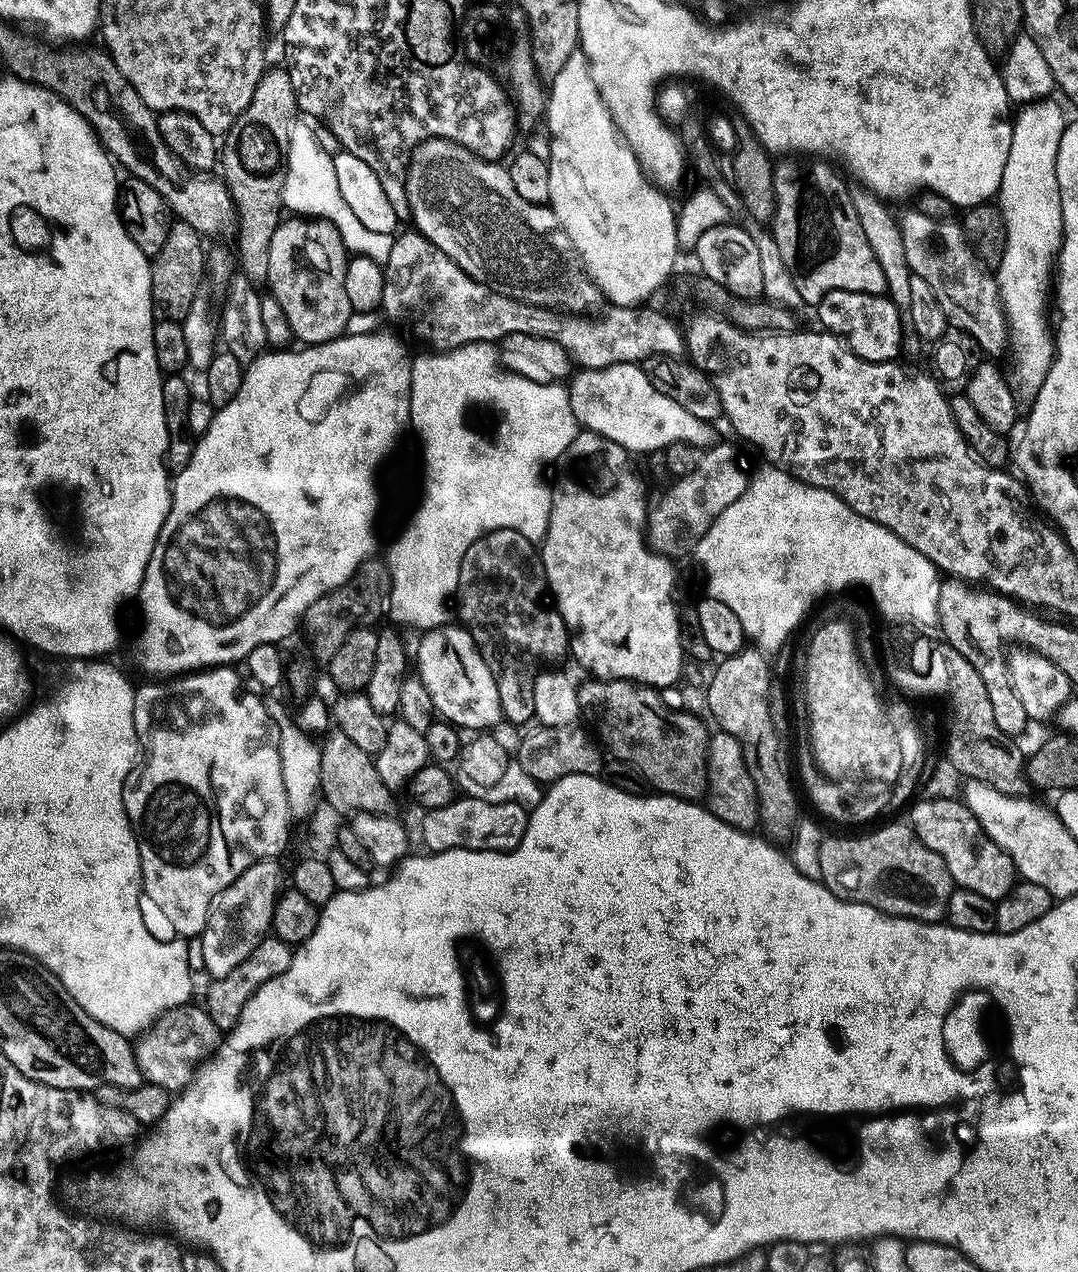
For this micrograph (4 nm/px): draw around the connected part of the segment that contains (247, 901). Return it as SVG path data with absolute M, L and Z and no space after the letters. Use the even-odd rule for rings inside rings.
M276 858L254 862L254 866L242 870L242 874L238 874L238 878L234 878L234 882L226 886L226 890L218 890L218 894L214 894L206 926L198 937L200 960L209 972L209 977L230 974L230 970L234 970L234 966L239 966L241 962L246 962L254 946L258 946L258 942L269 935L274 906L282 891L280 862Z

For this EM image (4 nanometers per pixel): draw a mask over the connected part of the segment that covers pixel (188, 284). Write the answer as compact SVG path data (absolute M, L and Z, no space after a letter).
M176 220L170 226L170 234L166 238L166 246L156 256L151 257L152 265L152 302L155 311L165 320L178 320L183 322L193 311L192 303L200 292L200 283L206 280L206 247L202 241L201 233L194 230L194 226L185 220Z

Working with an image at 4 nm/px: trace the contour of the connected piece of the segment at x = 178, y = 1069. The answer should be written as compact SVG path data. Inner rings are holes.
M189 1002L157 1016L135 1041L136 1061L141 1077L147 1083L164 1087L171 1094L179 1094L189 1082L198 1065L216 1051L222 1039L222 1030L210 1022L210 1014L203 1007Z

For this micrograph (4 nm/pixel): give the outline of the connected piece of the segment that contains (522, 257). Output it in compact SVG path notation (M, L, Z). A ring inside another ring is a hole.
M429 136L417 144L410 154L406 190L415 231L438 246L438 250L442 250L442 254L453 260L467 276L473 276L498 294L577 314L587 313L592 310L588 308L601 303L600 288L584 271L574 242L552 213L551 207L548 204L526 202L526 198L518 195L503 163L478 158L470 150L458 146L458 142Z

